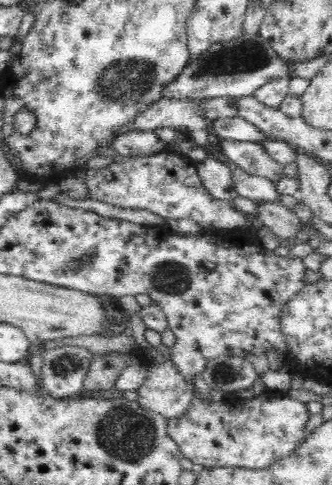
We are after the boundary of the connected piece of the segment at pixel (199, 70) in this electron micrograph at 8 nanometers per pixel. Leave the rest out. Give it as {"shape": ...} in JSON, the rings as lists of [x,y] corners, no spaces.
{"shape":[[[243,33],[235,40],[213,43],[196,57],[190,56],[180,74],[163,87],[160,98],[199,103],[222,96],[240,98],[253,95],[266,82],[283,77],[288,77],[287,65],[270,44],[267,44],[258,33]]]}

